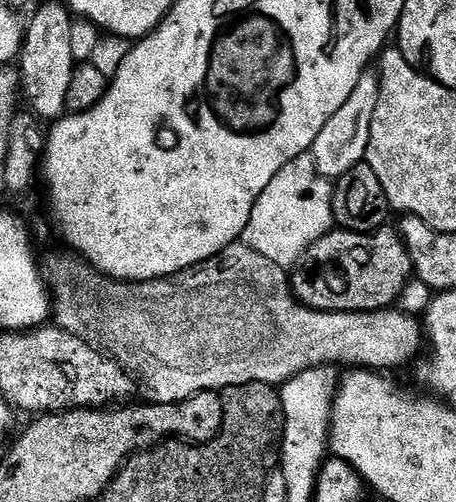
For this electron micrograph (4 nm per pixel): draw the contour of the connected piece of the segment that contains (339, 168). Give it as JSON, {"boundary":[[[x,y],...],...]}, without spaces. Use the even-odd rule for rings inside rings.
{"boundary":[[[365,73],[361,76],[361,80],[357,80],[357,88],[353,88],[353,96],[349,96],[349,100],[345,100],[345,104],[341,104],[341,108],[337,108],[333,116],[329,116],[325,128],[321,128],[315,145],[309,151],[311,157],[315,159],[317,172],[322,178],[337,179],[345,172],[349,172],[349,168],[366,159],[369,132],[373,128],[373,112],[377,112],[378,95],[378,73]]]}

